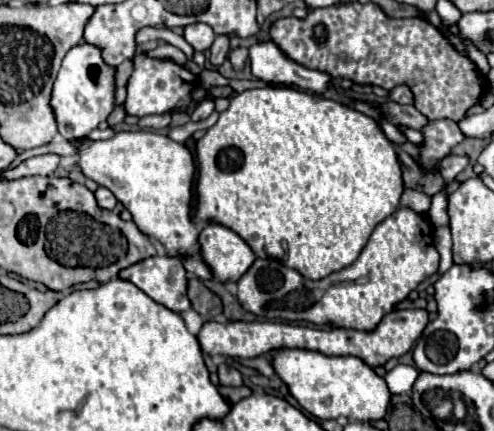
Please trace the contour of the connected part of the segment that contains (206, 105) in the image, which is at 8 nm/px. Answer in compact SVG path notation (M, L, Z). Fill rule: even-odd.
M202 100L202 102L192 110L192 120L194 120L194 122L204 120L204 118L208 118L212 112L214 112L214 100Z

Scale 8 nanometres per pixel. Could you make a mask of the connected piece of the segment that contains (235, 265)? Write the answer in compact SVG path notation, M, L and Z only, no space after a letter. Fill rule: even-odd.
M208 224L198 236L198 244L200 258L222 284L238 282L256 260L252 248L236 232L220 224Z

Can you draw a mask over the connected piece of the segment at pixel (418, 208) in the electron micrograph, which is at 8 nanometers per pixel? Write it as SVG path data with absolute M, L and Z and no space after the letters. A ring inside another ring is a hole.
M404 188L402 192L402 198L400 198L400 206L406 206L414 212L420 212L420 214L428 214L430 210L430 196L420 192L420 190L412 190L412 188Z

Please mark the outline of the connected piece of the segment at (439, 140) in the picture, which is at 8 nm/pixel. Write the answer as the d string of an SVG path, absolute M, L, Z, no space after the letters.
M430 120L422 128L422 136L424 144L420 144L418 164L424 172L438 166L450 154L450 150L464 140L458 124L452 120Z

